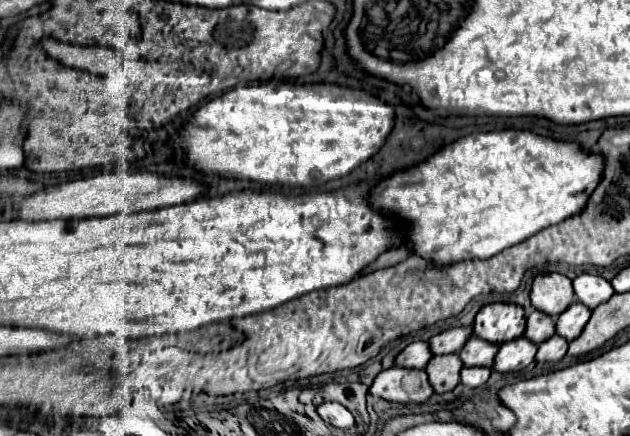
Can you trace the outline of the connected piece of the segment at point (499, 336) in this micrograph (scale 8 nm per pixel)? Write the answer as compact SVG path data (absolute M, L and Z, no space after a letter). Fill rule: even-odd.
M494 303L478 311L472 331L476 337L500 345L510 339L518 339L524 331L524 309L512 303Z

